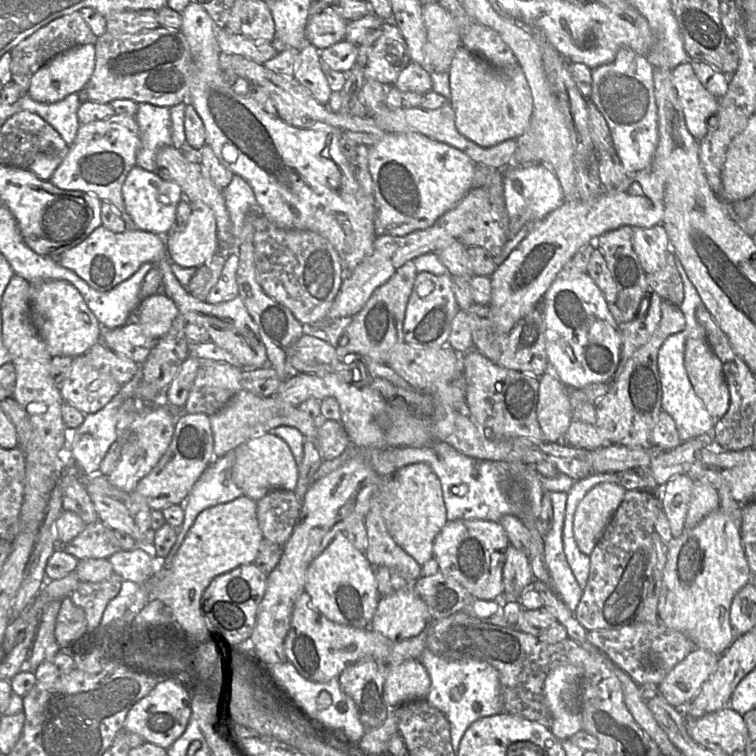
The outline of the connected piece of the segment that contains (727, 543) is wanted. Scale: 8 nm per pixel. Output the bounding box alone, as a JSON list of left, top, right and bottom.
[658,509,752,656]

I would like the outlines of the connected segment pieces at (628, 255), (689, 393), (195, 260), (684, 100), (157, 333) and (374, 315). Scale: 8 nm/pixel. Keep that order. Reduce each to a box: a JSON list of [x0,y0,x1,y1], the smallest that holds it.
[[594,225,651,322],[658,257,716,442],[164,203,219,268],[672,63,719,141],[131,292,179,339],[335,261,417,364]]

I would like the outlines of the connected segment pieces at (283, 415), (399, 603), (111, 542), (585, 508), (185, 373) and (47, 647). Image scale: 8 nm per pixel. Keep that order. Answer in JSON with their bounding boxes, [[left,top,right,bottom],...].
[[210,390,318,458],[370,583,430,642],[59,520,120,559],[573,483,626,556],[164,355,200,409],[19,600,62,672]]

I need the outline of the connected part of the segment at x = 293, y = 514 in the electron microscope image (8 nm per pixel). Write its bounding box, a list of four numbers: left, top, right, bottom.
[256,489,302,546]

